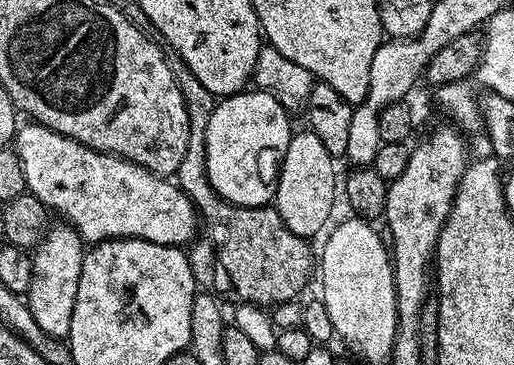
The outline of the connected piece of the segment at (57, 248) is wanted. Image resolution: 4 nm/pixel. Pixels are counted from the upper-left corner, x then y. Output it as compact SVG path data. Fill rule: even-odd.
M66 222L48 227L43 241L34 249L33 282L26 294L27 308L33 314L33 322L45 330L45 334L66 338L69 326L73 326L73 306L77 302L77 282L81 282L81 266L85 255L85 241Z

